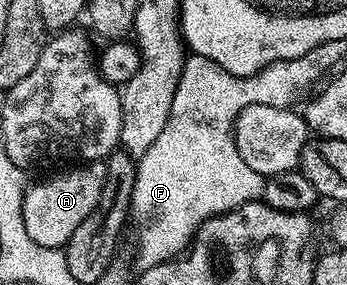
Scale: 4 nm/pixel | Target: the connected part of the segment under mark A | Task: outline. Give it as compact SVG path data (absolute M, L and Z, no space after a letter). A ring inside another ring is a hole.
M103 162L81 164L63 171L66 172L34 186L31 184L24 192L22 221L26 225L26 233L30 233L38 245L64 249L78 225L90 217L99 203L106 175Z

